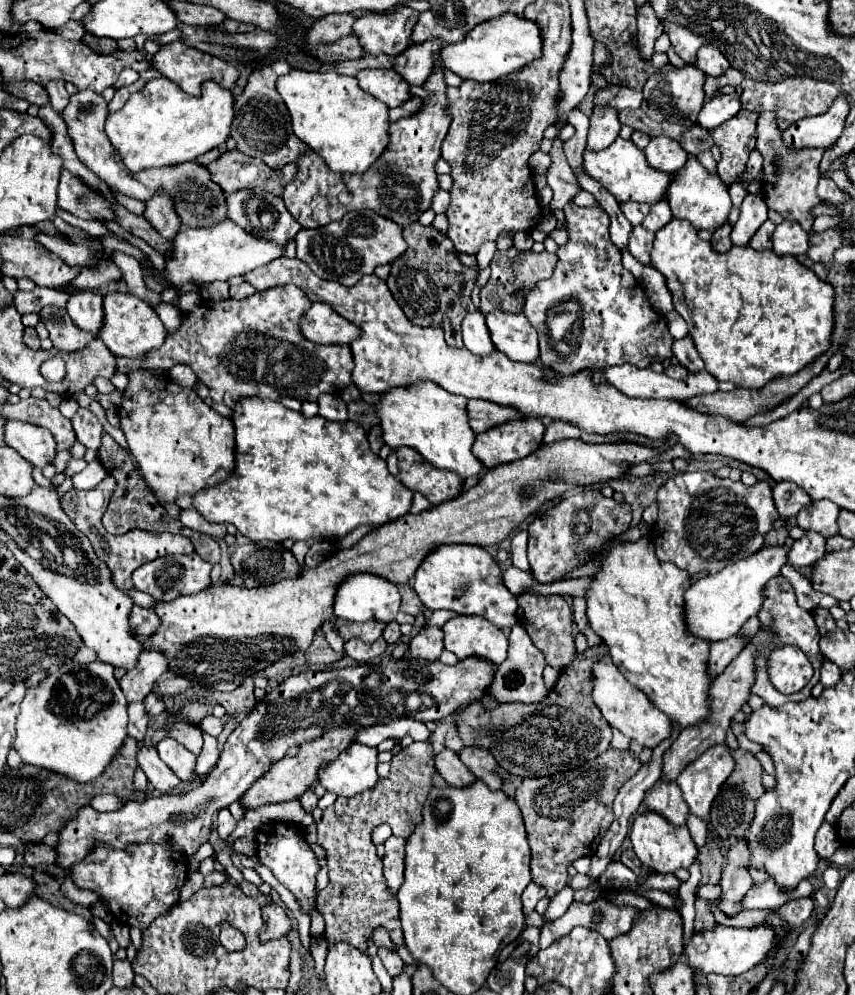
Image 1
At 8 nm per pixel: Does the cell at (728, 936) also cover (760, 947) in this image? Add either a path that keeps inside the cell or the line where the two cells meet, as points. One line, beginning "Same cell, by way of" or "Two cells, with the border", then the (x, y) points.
Same cell, by way of (746, 955)

